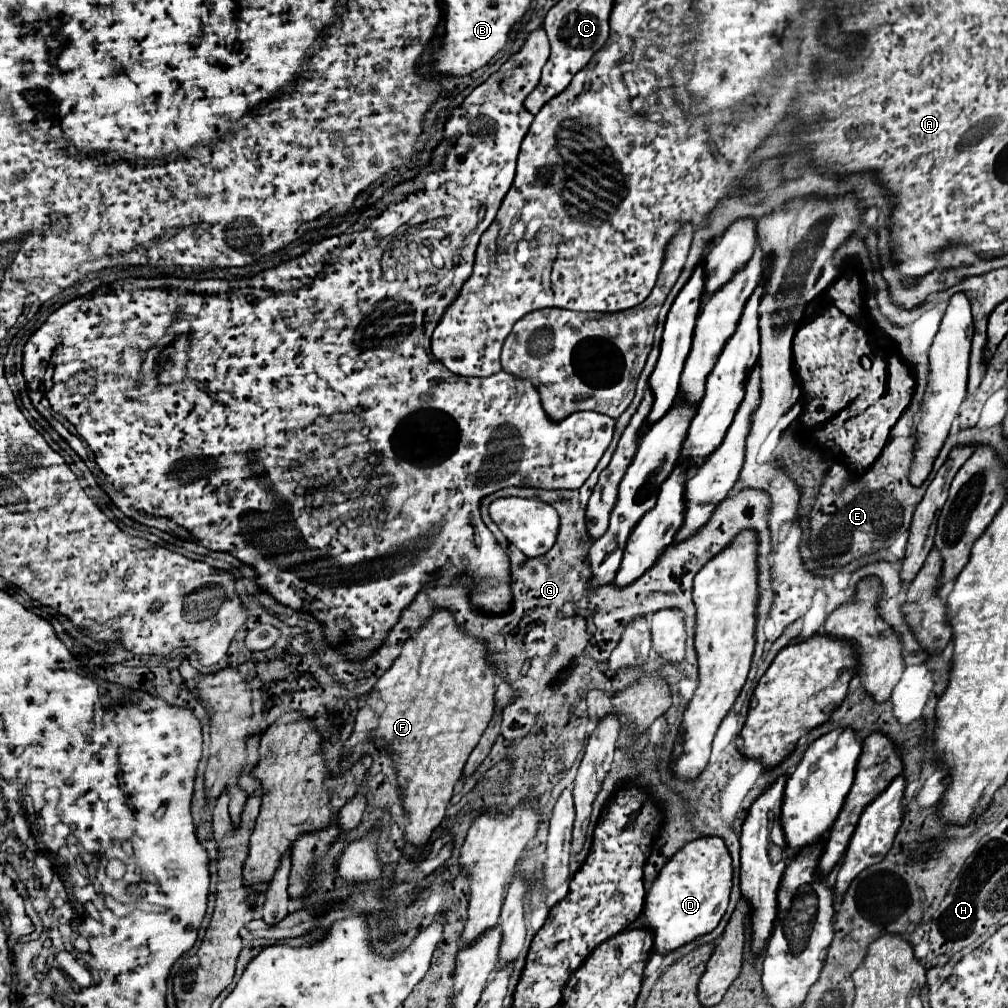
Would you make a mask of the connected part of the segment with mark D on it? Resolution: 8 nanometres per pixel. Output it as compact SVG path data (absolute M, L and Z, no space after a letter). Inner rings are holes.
M719 837L695 839L673 855L645 897L641 927L653 933L653 953L667 955L719 925L729 905L731 873L731 855Z

